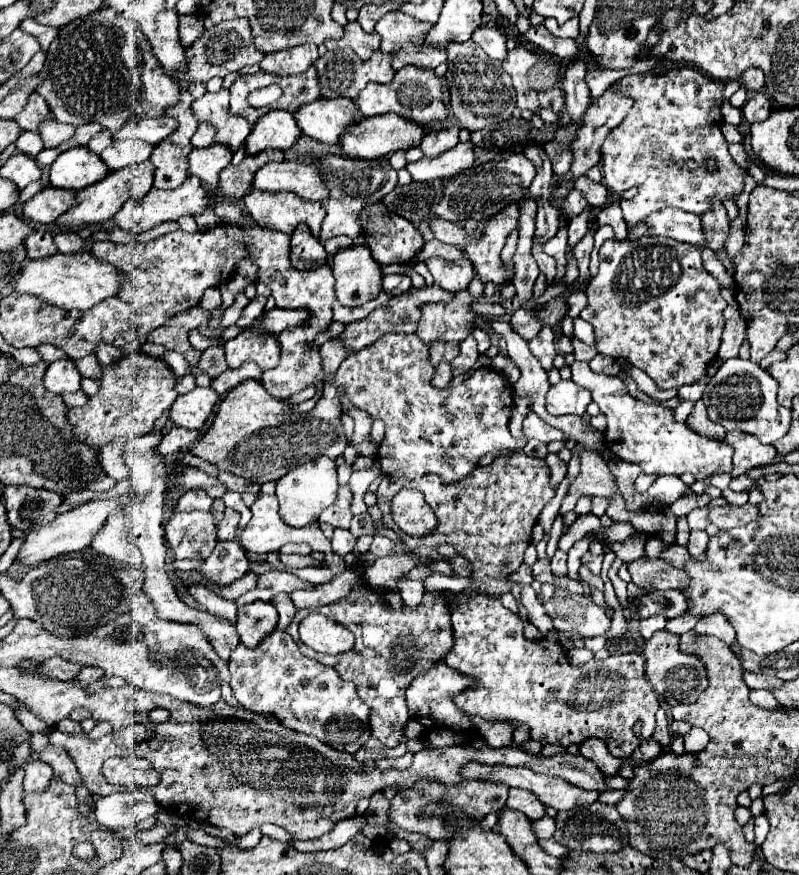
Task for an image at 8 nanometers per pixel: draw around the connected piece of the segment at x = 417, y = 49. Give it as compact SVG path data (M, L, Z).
M400 10L382 16L382 20L376 26L376 32L382 36L380 50L386 52L386 54L392 54L392 68L394 70L400 70L400 68L404 68L408 64L414 64L418 68L436 68L438 64L446 62L448 54L446 54L444 48L424 44L424 38L430 32L430 28L432 28L432 22L420 22L420 20L412 18L412 16L406 16Z

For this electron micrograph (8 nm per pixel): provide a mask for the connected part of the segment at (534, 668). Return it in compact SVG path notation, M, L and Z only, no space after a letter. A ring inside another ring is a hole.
M476 596L470 604L452 606L452 628L454 628L454 648L446 656L446 664L458 672L470 674L476 680L476 686L464 690L454 698L458 708L484 718L484 720L510 720L510 722L524 722L530 726L532 740L542 744L582 744L586 738L600 738L610 748L612 756L626 760L632 756L632 750L638 748L638 742L650 738L654 732L654 714L660 708L658 696L652 690L650 682L644 676L644 658L636 652L630 654L610 654L606 660L588 660L582 666L572 666L566 650L558 642L550 642L546 638L540 640L526 640L522 634L522 620L508 612L502 606L501 599L488 596ZM556 692L556 698L548 694ZM642 722L640 736L634 734L634 724Z

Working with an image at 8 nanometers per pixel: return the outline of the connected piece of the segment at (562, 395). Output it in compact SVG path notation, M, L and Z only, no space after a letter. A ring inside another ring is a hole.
M560 380L556 386L550 386L546 394L546 410L550 414L578 414L586 412L586 406L592 402L590 392L576 386L572 380Z

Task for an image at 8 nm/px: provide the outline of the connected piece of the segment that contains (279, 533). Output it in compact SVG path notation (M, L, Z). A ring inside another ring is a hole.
M260 494L256 498L256 502L252 504L252 520L248 522L246 530L242 532L242 548L248 552L248 554L268 554L268 552L278 552L284 544L308 544L312 546L314 552L321 552L325 554L327 566L337 573L346 568L344 559L340 556L336 556L332 552L331 543L326 540L326 536L322 534L320 530L320 524L318 522L312 522L310 526L304 526L304 528L292 528L288 526L286 522L280 520L280 514L278 514L278 498L274 494L266 496L266 494Z

